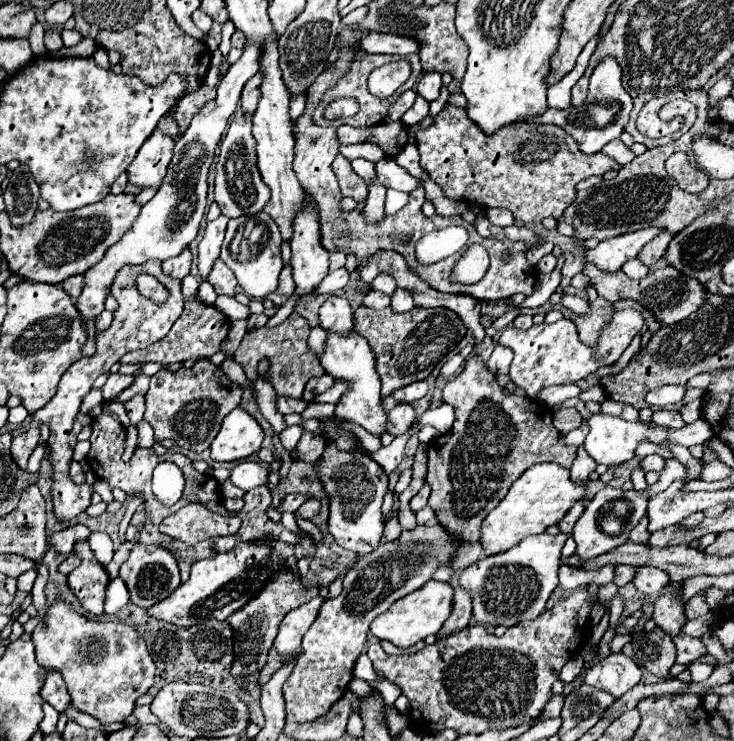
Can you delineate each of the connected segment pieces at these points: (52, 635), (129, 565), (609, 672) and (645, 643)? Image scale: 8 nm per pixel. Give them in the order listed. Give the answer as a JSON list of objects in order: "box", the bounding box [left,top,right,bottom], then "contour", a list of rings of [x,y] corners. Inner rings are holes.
[{"box":[32,599,156,725],"contour":[[[62,599],[48,607],[32,639],[36,645],[36,661],[42,667],[58,669],[66,681],[72,703],[104,725],[124,721],[132,715],[134,701],[154,683],[156,667],[136,629],[114,621],[88,621]]]},{"box":[120,543,180,609],"contour":[[[136,543],[132,553],[130,553],[130,557],[120,567],[120,577],[124,579],[124,583],[126,583],[128,591],[130,591],[130,601],[134,605],[138,605],[138,607],[144,607],[144,609],[164,601],[180,585],[178,561],[176,561],[176,557],[168,549],[164,549],[160,545]]]},{"box":[584,653,642,697],"contour":[[[620,653],[620,655],[610,655],[598,665],[594,665],[586,673],[584,683],[594,689],[606,691],[614,697],[622,697],[636,683],[640,683],[640,675],[642,675],[640,667],[630,657]]]},{"box":[630,627,676,679],"contour":[[[654,627],[652,631],[640,631],[632,633],[630,637],[634,653],[638,653],[638,663],[644,665],[650,673],[668,679],[668,669],[676,661],[676,645],[670,639],[668,633],[664,633],[660,627]]]}]

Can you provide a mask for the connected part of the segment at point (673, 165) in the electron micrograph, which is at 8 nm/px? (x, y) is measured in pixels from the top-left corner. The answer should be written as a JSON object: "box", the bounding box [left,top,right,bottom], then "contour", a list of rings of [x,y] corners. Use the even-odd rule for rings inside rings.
{"box":[666,153,700,193],"contour":[[[674,153],[672,157],[668,157],[666,171],[670,177],[676,179],[680,189],[690,191],[690,193],[696,191],[696,171],[700,171],[700,169],[690,165],[686,153]]]}

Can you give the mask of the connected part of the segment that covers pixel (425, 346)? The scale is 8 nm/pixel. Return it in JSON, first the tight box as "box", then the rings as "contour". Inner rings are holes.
{"box":[354,305,466,397],"contour":[[[358,305],[354,311],[354,329],[360,331],[376,355],[376,371],[382,381],[382,397],[408,383],[426,379],[436,363],[450,353],[466,335],[462,319],[446,307],[414,307],[408,313],[396,313],[392,307],[372,309]]]}

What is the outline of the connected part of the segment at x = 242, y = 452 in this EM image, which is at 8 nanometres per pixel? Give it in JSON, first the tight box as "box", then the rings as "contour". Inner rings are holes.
{"box":[210,407,264,461],"contour":[[[236,407],[230,411],[224,421],[222,429],[210,445],[214,461],[238,461],[258,453],[262,445],[264,433],[256,419],[248,415],[244,409]]]}

